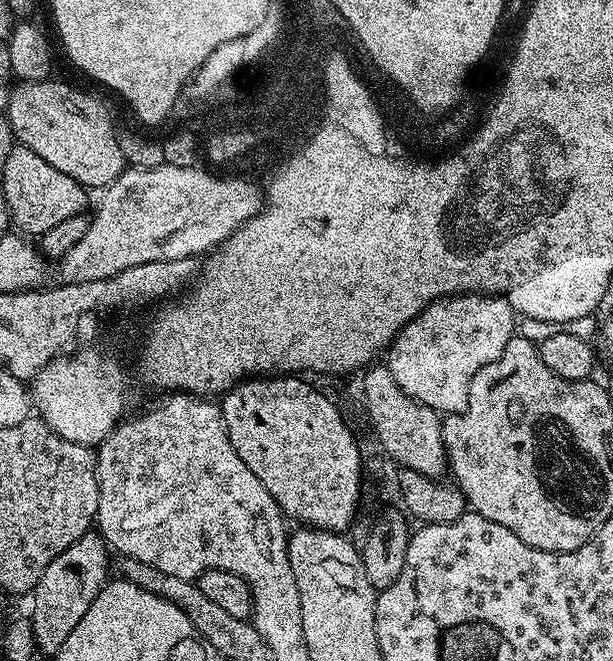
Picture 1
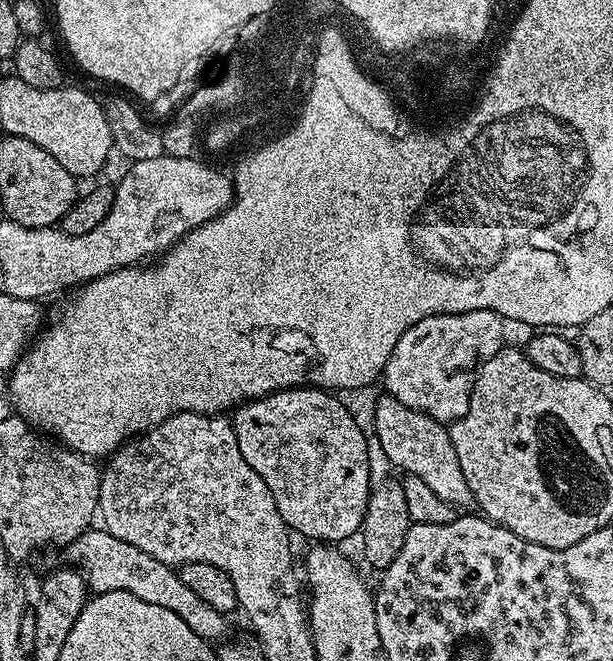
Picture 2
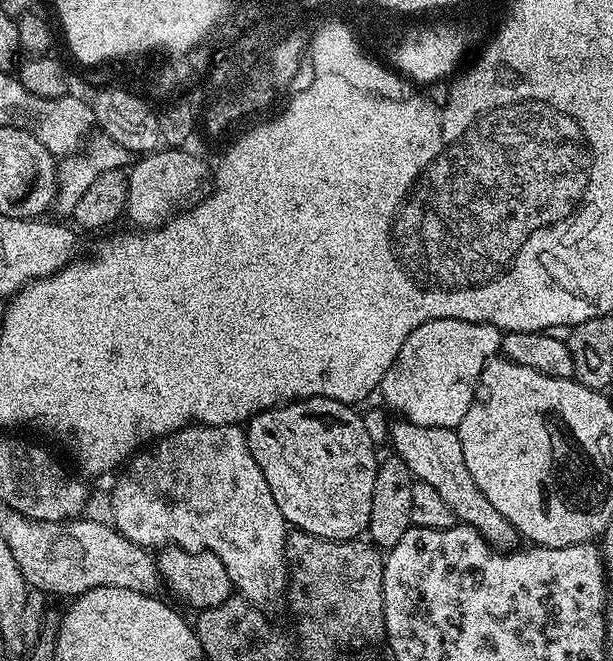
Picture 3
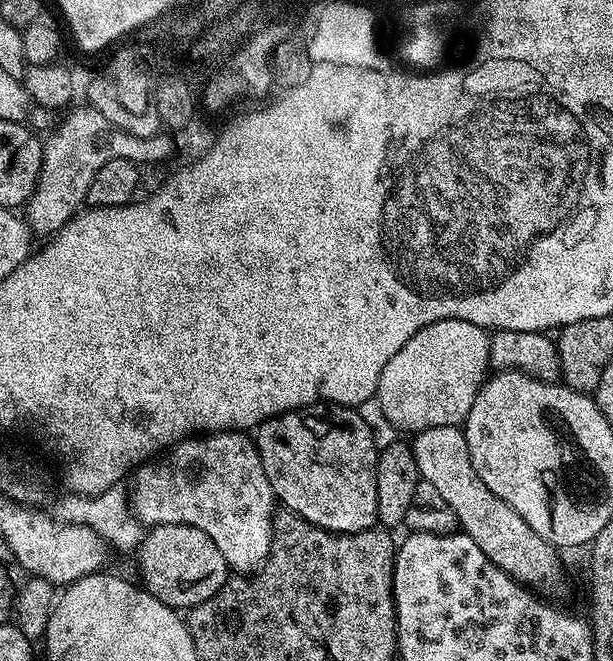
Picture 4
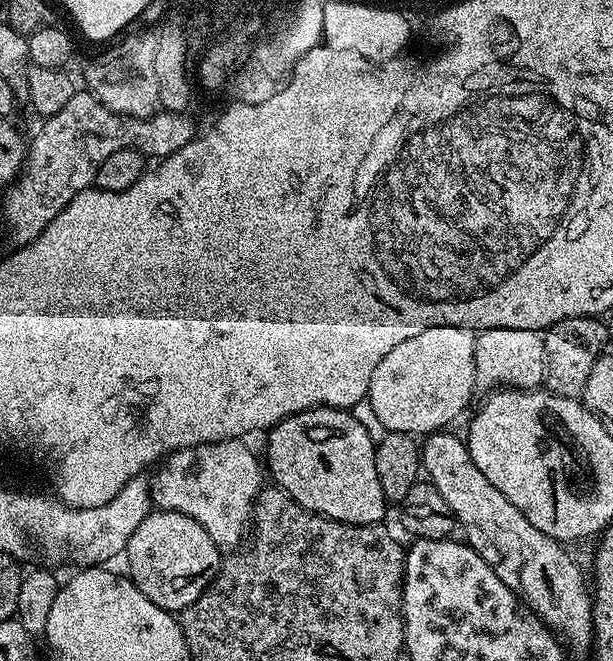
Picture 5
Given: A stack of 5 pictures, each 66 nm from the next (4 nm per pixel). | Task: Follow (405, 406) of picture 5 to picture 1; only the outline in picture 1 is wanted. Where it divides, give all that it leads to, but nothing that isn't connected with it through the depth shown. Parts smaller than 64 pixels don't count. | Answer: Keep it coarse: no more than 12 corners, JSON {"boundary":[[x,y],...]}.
{"boundary":[[503,296],[435,300],[396,335],[397,386],[441,414],[517,328]]}

